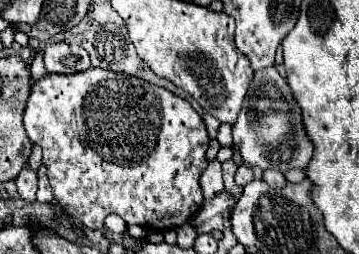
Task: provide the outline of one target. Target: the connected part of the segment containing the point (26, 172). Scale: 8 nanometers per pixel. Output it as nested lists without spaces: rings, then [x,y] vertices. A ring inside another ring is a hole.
[[[22,168],[22,172],[16,178],[16,186],[18,186],[18,194],[20,198],[34,202],[36,200],[36,190],[38,190],[38,174],[32,168]]]

